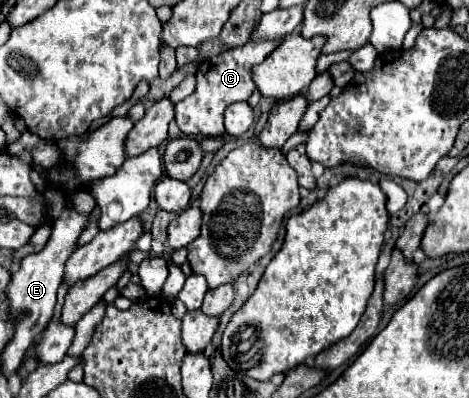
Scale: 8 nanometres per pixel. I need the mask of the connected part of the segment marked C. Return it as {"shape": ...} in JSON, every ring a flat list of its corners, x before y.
{"shape":[[253,40,247,42,243,48,227,50,207,62,203,62,197,70,197,86,191,96,181,100,175,106,175,122,179,130,191,138,209,138,209,136,223,136,223,112,231,102,249,100,253,94,255,80,253,80,253,66,261,64,279,44,275,40]]}

